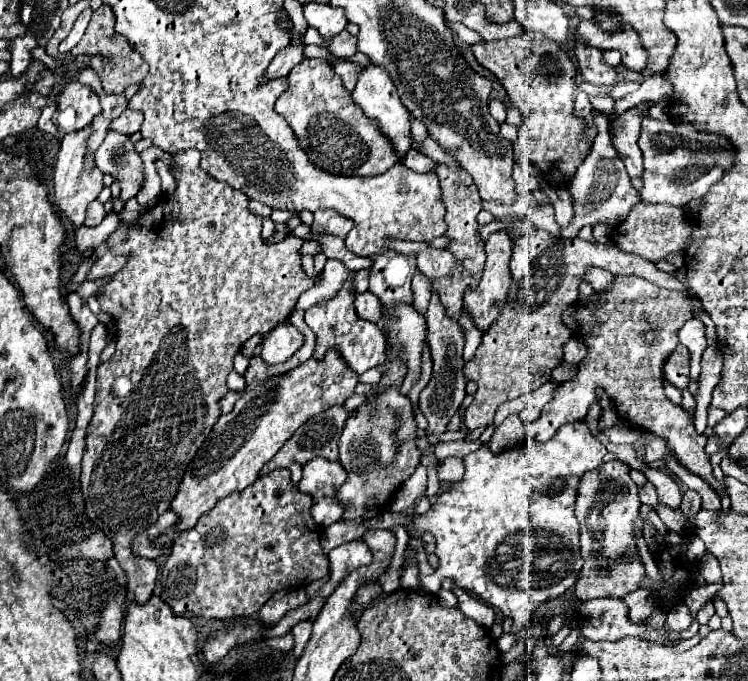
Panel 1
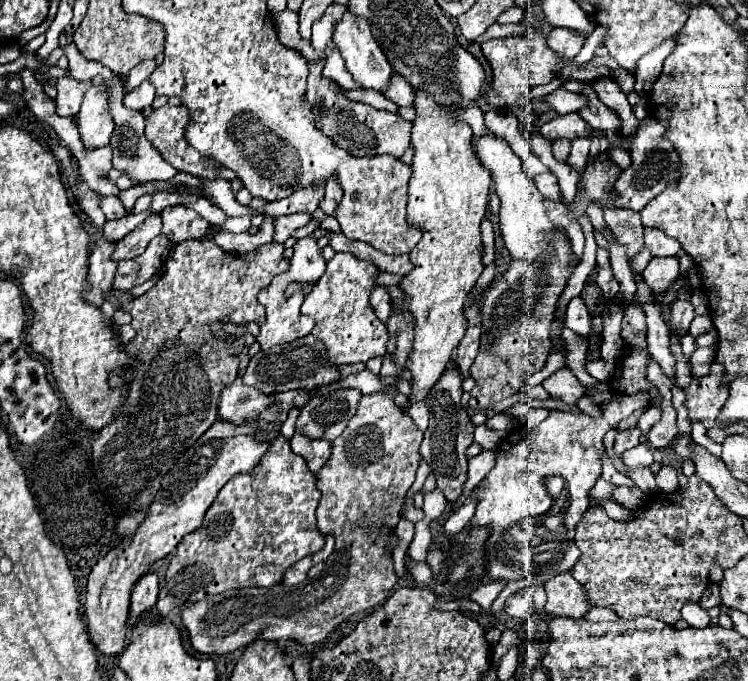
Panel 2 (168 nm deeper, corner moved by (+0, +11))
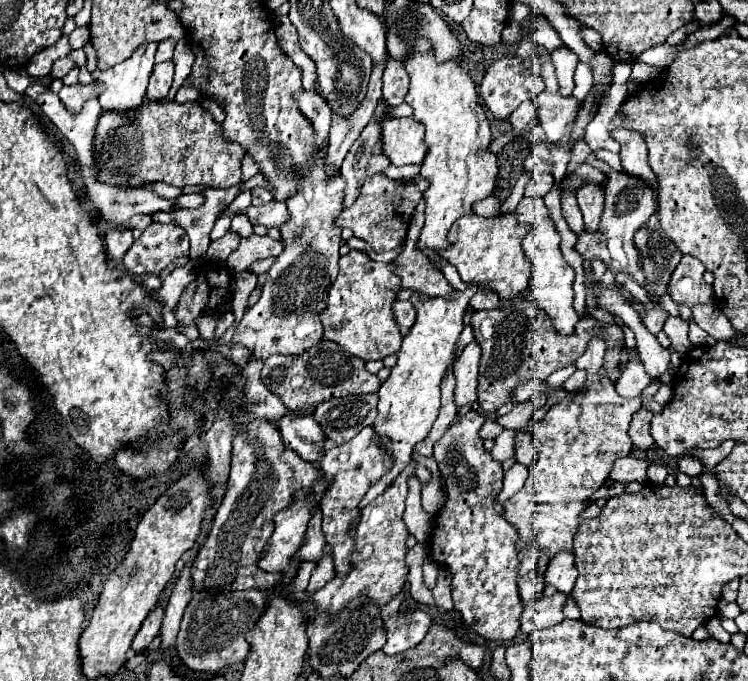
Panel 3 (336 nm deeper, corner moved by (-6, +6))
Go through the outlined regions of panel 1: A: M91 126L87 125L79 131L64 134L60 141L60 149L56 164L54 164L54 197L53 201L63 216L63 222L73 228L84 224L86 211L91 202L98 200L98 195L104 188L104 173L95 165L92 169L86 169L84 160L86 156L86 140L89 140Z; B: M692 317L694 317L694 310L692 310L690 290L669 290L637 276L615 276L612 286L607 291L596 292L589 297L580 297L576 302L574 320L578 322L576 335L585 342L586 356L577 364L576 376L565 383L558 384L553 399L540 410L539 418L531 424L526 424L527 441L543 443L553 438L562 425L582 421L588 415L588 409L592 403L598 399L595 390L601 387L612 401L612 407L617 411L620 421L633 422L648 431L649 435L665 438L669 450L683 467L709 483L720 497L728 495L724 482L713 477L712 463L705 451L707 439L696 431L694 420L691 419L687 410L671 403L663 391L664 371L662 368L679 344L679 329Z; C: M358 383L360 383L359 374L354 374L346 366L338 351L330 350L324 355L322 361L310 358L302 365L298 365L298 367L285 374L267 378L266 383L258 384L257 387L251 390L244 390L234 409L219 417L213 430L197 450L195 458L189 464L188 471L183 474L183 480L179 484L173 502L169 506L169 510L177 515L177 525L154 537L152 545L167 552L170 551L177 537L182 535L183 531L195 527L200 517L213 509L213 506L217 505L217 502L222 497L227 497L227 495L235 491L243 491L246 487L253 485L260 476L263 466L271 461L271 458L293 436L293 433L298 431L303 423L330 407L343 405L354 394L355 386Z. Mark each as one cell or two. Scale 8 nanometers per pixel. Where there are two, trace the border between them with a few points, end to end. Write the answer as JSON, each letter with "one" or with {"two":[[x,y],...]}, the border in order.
{"A":"one","B":"one","C":"one"}

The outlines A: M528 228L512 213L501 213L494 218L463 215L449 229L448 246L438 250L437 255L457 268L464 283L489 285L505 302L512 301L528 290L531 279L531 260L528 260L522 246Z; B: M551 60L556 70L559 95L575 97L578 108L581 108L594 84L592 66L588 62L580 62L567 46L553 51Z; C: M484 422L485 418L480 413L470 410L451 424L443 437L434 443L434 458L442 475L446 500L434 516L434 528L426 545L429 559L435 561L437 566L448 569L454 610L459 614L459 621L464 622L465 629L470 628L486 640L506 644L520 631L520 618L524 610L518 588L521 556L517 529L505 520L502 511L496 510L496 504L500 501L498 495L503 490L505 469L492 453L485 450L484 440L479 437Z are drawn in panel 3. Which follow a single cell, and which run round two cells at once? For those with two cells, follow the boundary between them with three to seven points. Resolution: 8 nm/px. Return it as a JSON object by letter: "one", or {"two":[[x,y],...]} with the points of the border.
{"A":"one","B":{"two":[[579,61],[573,73],[574,88],[572,95]]},"C":"one"}

